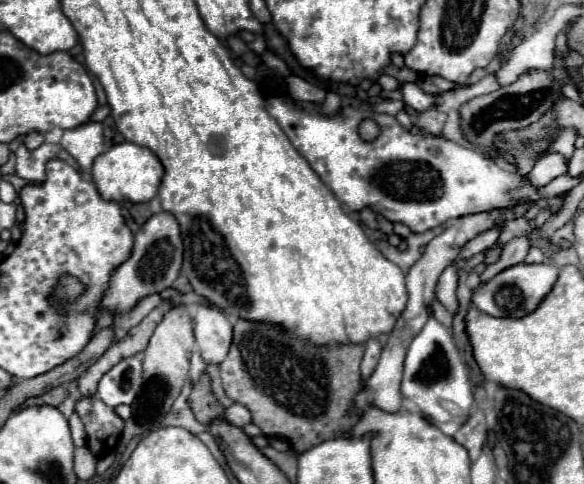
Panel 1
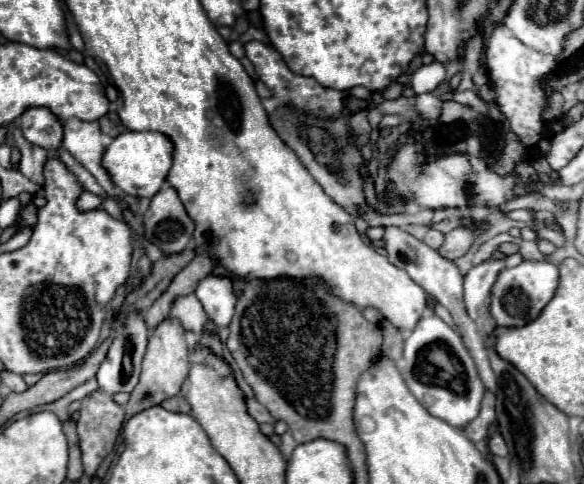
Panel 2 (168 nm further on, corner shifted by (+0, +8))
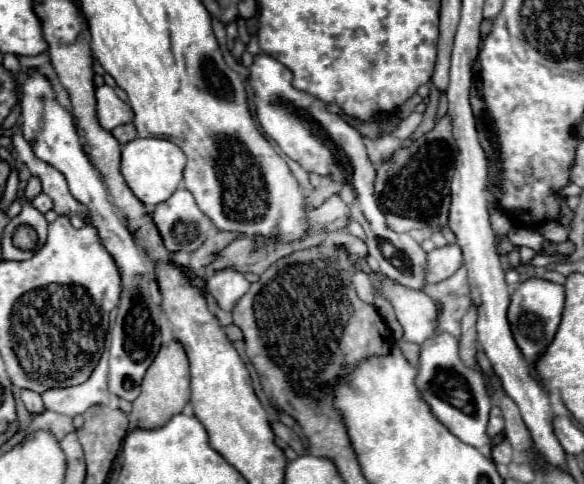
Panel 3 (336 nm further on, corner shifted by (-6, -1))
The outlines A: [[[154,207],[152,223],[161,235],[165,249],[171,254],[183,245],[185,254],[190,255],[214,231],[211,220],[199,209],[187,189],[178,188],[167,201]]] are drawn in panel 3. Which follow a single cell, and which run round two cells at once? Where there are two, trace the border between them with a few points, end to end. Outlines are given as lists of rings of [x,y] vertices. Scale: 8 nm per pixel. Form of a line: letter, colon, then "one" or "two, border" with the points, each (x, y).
A: one

